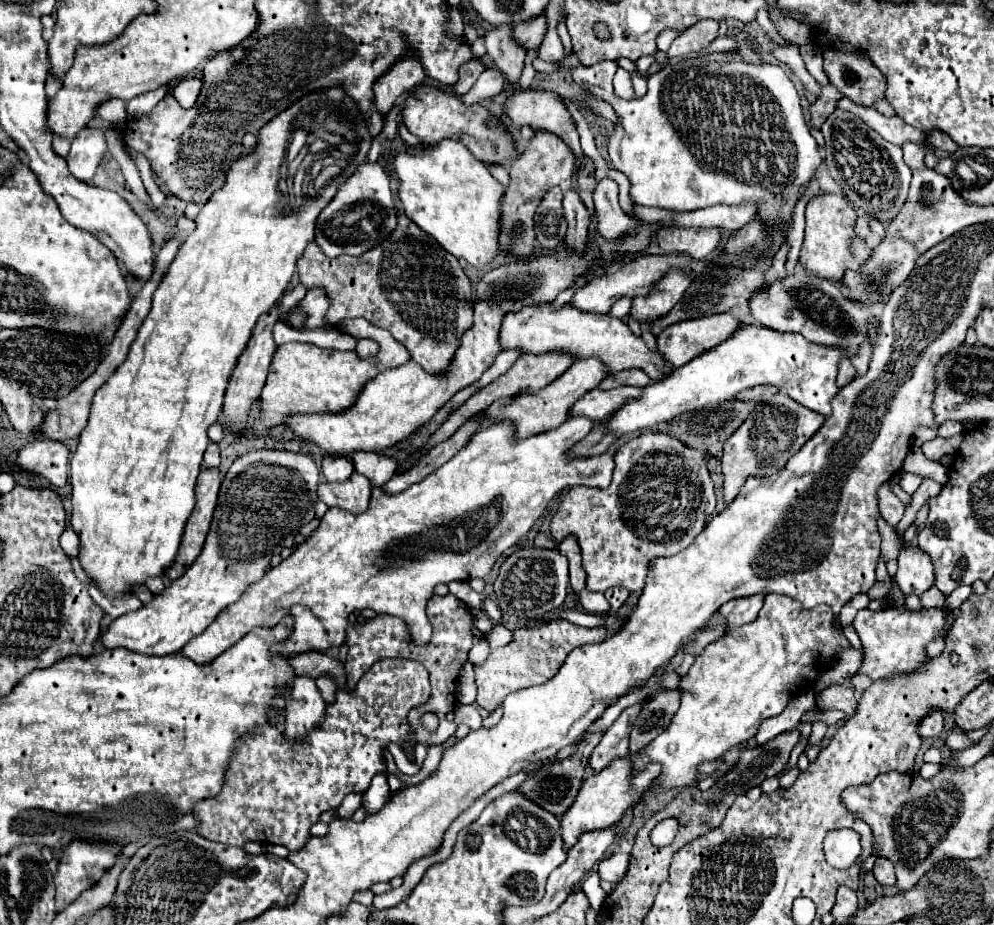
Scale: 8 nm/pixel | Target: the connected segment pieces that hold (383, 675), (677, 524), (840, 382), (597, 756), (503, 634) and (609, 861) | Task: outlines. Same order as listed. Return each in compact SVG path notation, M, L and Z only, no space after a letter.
M379 660L357 682L355 692L347 692L345 686L337 690L335 704L327 706L323 724L303 740L291 744L275 726L245 736L233 764L229 764L229 784L221 796L205 798L193 808L193 816L201 820L197 832L231 846L259 840L283 844L289 850L303 848L311 838L309 828L321 812L337 808L349 792L365 792L371 778L385 772L381 764L385 746L389 742L401 746L401 740L409 740L407 714L413 706L425 704L429 694L429 672L421 662Z
M647 432L629 440L617 450L613 482L607 490L573 486L567 492L551 520L551 536L555 542L561 542L567 534L577 536L583 556L583 570L587 572L585 588L589 592L605 592L611 586L623 586L629 592L639 592L645 584L647 564L657 556L673 556L687 548L705 528L705 522L713 510L715 488L703 456L669 434Z
M845 358L843 362L841 362L841 368L839 368L839 376L837 376L837 386L839 388L843 388L843 386L847 386L853 378L857 376L857 370L853 368L853 364L851 364L851 360L849 358Z
M641 704L625 708L623 714L613 722L613 726L603 734L601 742L595 746L589 758L589 764L593 766L595 772L607 768L615 758L629 756L629 734L633 720L639 716L639 712L641 712Z
M495 626L485 636L487 636L491 649L494 649L498 648L499 644L508 644L512 639L512 632L511 630L507 630L507 628L503 628L503 626Z
M613 854L599 862L597 874L601 880L621 880L629 866L629 854Z

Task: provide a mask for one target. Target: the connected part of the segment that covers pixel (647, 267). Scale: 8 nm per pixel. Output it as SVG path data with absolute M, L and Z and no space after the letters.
M671 252L671 254L663 254L663 256L653 256L653 254L643 254L637 256L635 260L619 266L615 272L607 272L599 278L593 278L585 288L577 290L571 304L585 310L585 312L597 312L597 314L607 314L611 310L611 306L619 300L619 298L637 298L637 296L647 296L653 286L671 270L671 268L679 268L685 270L693 264L695 260L691 256L685 256L683 252Z

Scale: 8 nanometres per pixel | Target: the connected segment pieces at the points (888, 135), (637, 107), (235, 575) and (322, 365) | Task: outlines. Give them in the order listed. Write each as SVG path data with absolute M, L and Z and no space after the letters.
M849 98L837 100L837 108L845 108L845 110L851 110L853 114L859 114L863 120L867 120L865 124L869 124L885 140L895 142L897 146L903 146L905 142L925 142L925 136L921 136L921 132L917 132L917 128L909 128L909 124L905 124L899 116L887 118L887 116L879 114L875 108L859 106L859 104L851 102Z
M683 58L679 62L675 62L673 66L665 66L659 72L649 76L649 90L645 96L641 98L633 98L633 100L625 100L615 96L613 88L613 76L618 69L616 61L602 61L601 64L595 64L591 68L579 66L573 68L573 80L577 84L581 84L583 88L587 88L589 92L593 92L595 96L599 94L605 102L609 102L617 114L617 124L613 134L607 140L607 152L611 158L611 164L615 170L623 172L631 184L631 200L635 204L641 206L657 206L657 208L665 208L665 210L675 210L675 212L693 212L693 210L701 210L701 208L709 208L715 204L725 204L725 206L739 206L745 202L755 204L757 212L755 212L755 220L759 220L765 226L773 226L773 224L785 224L791 226L793 224L793 208L799 202L799 196L805 188L805 184L813 178L817 166L823 162L819 156L819 146L815 142L815 138L809 132L809 126L805 124L803 118L803 110L799 106L799 94L795 90L795 84L791 82L791 78L785 74L785 70L779 64L767 64L765 68L757 68L753 64L745 64L745 62L701 62L697 58Z
M261 448L239 456L225 474L213 524L197 560L185 570L181 578L173 580L161 594L157 594L153 602L145 604L137 612L129 612L115 618L109 624L107 632L101 636L101 642L107 648L123 646L129 650L141 650L143 654L159 654L159 656L181 652L183 646L191 638L199 636L223 608L237 602L241 594L249 588L249 584L257 582L265 574L269 560L275 554L281 554L283 548L291 548L295 544L295 536L301 532L301 528L315 518L315 504L319 500L317 484L319 484L319 470L313 458L305 454Z
M377 328L375 332L379 354L367 360L359 358L355 352L329 350L315 344L289 342L279 346L273 354L267 382L261 392L261 418L253 426L255 434L267 436L269 428L279 426L289 412L341 412L341 408L349 408L349 404L353 404L361 386L373 376L411 360L409 350L401 342L397 342L391 332L381 328Z

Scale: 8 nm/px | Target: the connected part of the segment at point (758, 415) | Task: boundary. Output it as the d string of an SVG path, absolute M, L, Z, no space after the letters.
M775 394L767 402L759 402L755 410L747 416L741 428L723 444L723 494L725 502L731 502L745 478L749 476L767 476L773 470L781 470L787 460L821 428L823 416L801 406L785 394Z

